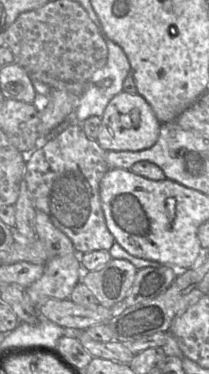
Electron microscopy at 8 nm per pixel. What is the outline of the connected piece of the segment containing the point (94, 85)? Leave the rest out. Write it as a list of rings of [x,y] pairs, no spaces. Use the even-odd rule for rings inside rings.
[[[93,21],[108,48],[106,64],[96,70],[86,83],[84,93],[70,119],[82,123],[91,116],[102,117],[111,99],[123,91],[123,82],[131,74],[129,60],[120,46],[111,41]]]

